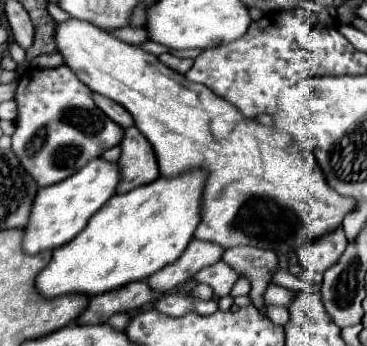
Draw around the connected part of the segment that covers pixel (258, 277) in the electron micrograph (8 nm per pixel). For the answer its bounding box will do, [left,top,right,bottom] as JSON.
[223,245,277,315]

